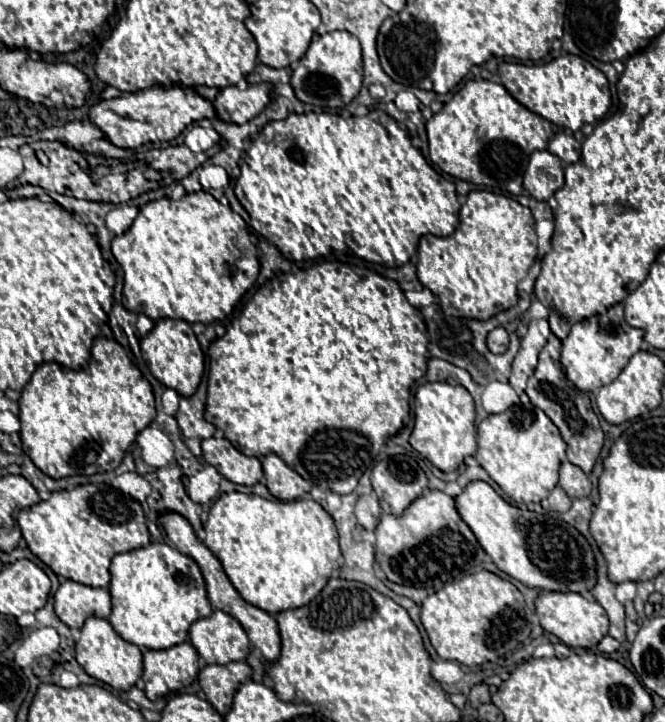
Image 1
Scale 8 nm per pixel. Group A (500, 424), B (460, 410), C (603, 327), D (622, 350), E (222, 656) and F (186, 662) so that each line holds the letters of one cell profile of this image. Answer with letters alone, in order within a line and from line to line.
A
B
C D
E
F

